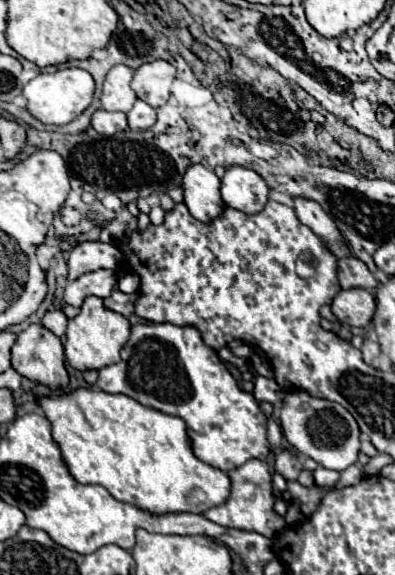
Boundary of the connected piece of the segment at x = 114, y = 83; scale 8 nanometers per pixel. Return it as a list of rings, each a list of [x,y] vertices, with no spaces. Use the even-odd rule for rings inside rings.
[[[116,65],[110,69],[110,73],[106,75],[104,81],[104,89],[102,89],[102,107],[106,111],[130,111],[132,105],[136,103],[136,93],[132,91],[130,83],[132,83],[132,75],[134,71],[126,65]]]

